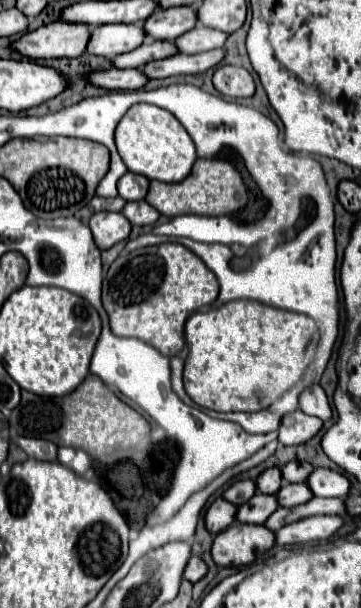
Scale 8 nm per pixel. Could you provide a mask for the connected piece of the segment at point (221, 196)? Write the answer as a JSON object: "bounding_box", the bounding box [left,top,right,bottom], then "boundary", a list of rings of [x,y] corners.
{"bounding_box":[145,158,247,216],"boundary":[[[197,158],[191,174],[179,184],[165,184],[153,180],[149,194],[145,198],[159,214],[179,216],[179,214],[233,214],[247,204],[247,190],[241,174],[225,160],[205,160]]]}

